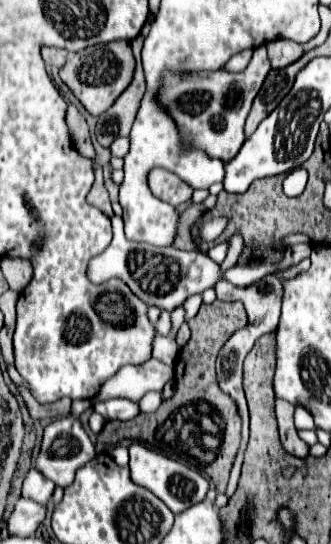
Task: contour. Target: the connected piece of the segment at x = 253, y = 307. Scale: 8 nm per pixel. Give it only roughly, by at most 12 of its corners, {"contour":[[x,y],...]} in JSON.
{"contour":[[274,275],[240,288],[218,280],[217,300],[240,300],[248,338],[274,332],[282,284]]}

